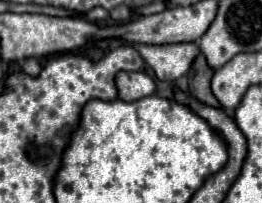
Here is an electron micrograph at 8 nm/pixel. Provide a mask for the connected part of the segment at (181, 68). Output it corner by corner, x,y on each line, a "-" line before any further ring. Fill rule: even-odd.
195,43
135,45
135,49
161,81
175,81
183,77
189,71
193,59
199,55
199,47

